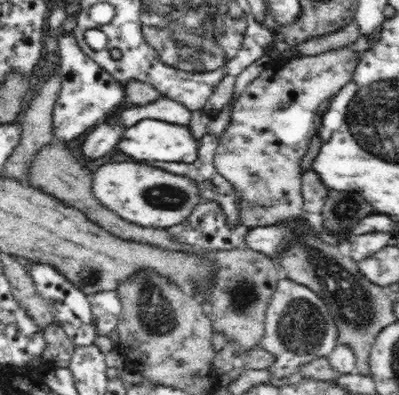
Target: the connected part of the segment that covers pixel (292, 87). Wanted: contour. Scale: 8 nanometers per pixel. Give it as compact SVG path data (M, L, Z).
M351 45L319 55L302 55L296 59L269 64L238 98L233 98L232 105L228 103L224 106L230 106L231 122L219 137L214 167L236 190L237 203L240 204L240 224L248 228L268 226L303 214L300 164L317 132L318 106L334 97L344 85L350 84L359 60Z

